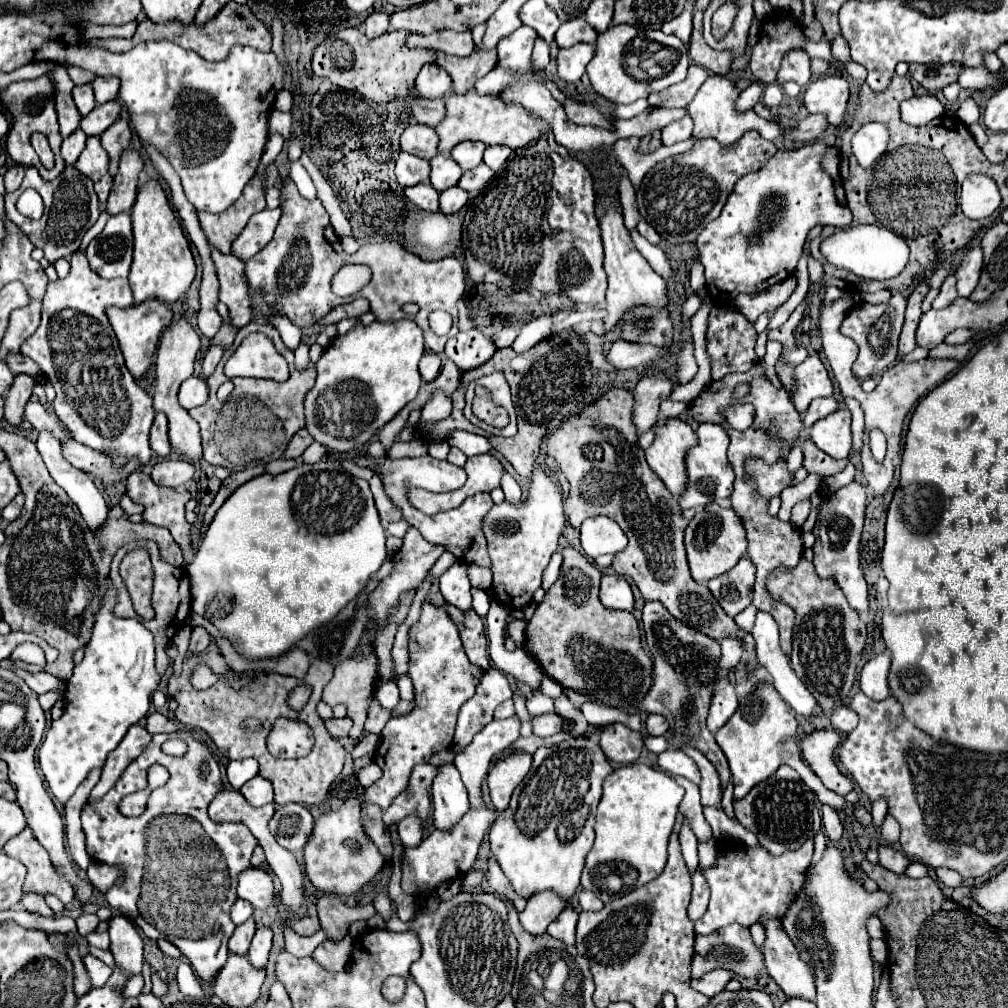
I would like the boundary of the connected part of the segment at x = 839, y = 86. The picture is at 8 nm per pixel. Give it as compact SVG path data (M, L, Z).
M820 76L804 94L804 106L810 114L826 114L828 122L840 126L848 104L848 80L844 76Z

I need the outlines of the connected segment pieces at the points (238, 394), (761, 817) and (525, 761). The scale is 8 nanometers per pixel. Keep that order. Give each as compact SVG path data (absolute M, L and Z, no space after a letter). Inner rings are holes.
M248 324L238 330L238 336L234 344L224 352L220 364L216 366L216 372L206 380L210 388L210 396L204 406L198 406L190 410L190 416L194 416L200 424L202 430L202 448L204 448L204 460L210 462L212 466L224 466L230 472L244 470L252 464L266 464L270 460L276 460L284 454L290 438L304 428L304 396L306 392L314 386L316 372L314 364L308 370L296 370L294 368L294 352L288 350L278 334L276 328L272 326L258 326L258 324ZM250 332L266 332L268 338L274 342L276 348L280 348L280 354L286 358L290 366L290 378L286 382L272 382L272 380L256 380L256 378L234 378L234 390L232 398L238 400L234 406L226 406L224 402L218 402L216 390L222 382L226 382L226 376L222 372L228 356L240 346L240 342L250 334ZM220 414L224 414L224 428L220 426Z
M780 766L770 778L756 784L744 798L734 800L736 820L748 828L772 854L782 854L800 848L812 836L812 806L814 792L800 780L798 772L790 766Z
M524 752L510 754L492 764L486 782L488 782L490 800L498 812L508 808L514 788L522 782L522 778L530 770L530 766L532 766L532 756L524 754Z

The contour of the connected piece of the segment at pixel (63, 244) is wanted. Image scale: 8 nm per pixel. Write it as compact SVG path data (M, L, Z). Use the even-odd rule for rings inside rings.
M66 166L66 170L62 172L62 176L54 178L50 182L44 180L44 178L40 178L40 174L38 174L36 168L26 168L26 176L24 176L22 186L16 192L6 194L4 202L6 202L6 206L4 206L6 208L6 216L14 224L18 224L22 230L26 230L26 236L32 240L32 244L36 248L44 250L44 256L50 262L74 254L80 248L82 236L94 226L94 222L98 220L98 214L100 214L98 196L96 196L96 192L92 188L92 180L86 178L86 176L82 176L74 166ZM26 188L38 190L38 194L42 196L42 200L46 204L44 216L40 220L24 220L24 216L16 210L16 200L18 200L18 196Z

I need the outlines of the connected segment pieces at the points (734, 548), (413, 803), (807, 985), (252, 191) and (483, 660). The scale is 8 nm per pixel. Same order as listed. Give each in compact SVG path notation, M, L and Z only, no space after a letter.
M710 502L708 506L704 506L702 512L698 512L690 520L684 542L686 542L690 572L696 582L708 582L708 580L732 570L748 548L746 530L742 526L740 516L732 508L720 508L716 502Z
M420 764L418 768L414 768L408 788L400 796L396 796L390 808L384 810L384 822L398 824L398 820L402 820L402 816L408 816L410 812L418 812L422 820L428 820L428 814L432 810L428 786L432 786L436 774L438 774L438 766L432 764Z
M762 918L766 926L766 942L764 942L764 962L768 974L776 980L776 984L784 990L788 998L816 998L816 984L810 964L800 958L794 942L780 928L780 920Z
M264 174L254 176L254 180L250 180L250 184L246 184L246 192L242 192L242 196L226 212L222 212L222 214L200 212L198 214L206 238L222 254L230 254L230 246L232 246L236 234L242 232L242 228L246 226L250 216L266 208L262 182L264 182Z
M444 604L442 608L450 614L452 622L456 622L460 638L464 642L466 656L470 658L470 662L480 666L482 670L488 670L490 656L488 656L488 640L486 640L486 630L484 630L482 618L474 610L470 610L470 614L464 614L464 612L458 612L458 608L448 606L448 604Z

